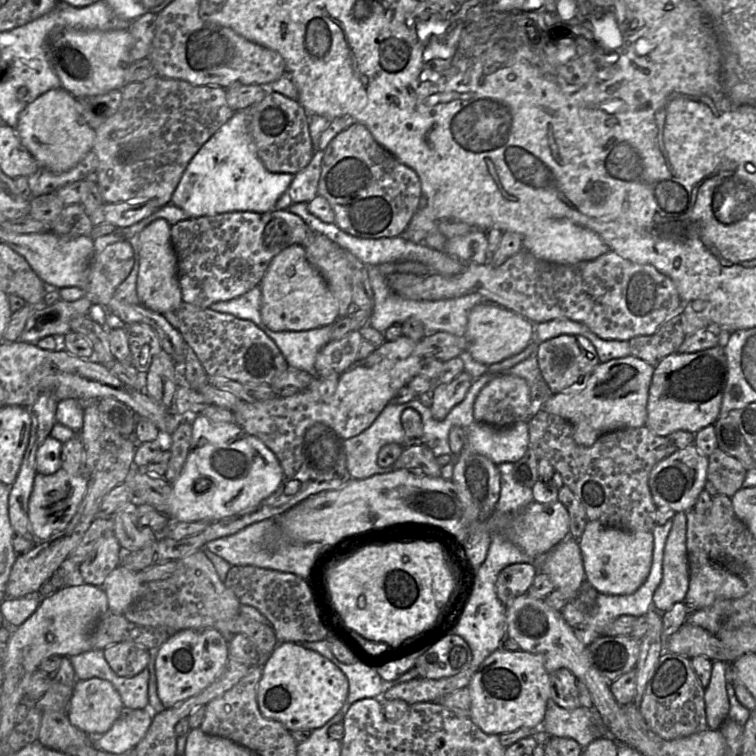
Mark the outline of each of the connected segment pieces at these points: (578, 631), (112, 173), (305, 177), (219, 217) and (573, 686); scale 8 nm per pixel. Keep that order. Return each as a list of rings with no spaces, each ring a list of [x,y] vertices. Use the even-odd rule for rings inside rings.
[[[673,518],[664,525],[655,525],[652,529],[654,537],[654,549],[652,566],[646,581],[636,592],[630,595],[606,595],[599,593],[592,608],[583,609],[581,601],[576,598],[571,600],[562,610],[563,618],[572,628],[576,638],[586,647],[600,636],[605,636],[604,631],[620,616],[631,615],[634,617],[646,616],[653,608],[653,596],[660,586],[663,577],[663,556],[668,535],[673,526]]]
[[[155,75],[141,82],[129,82],[121,89],[122,101],[118,110],[108,118],[103,124],[95,129],[95,141],[92,150],[95,151],[99,164],[95,174],[95,179],[99,191],[105,203],[118,203],[135,198],[148,198],[157,203],[160,208],[171,202],[172,195],[177,188],[181,177],[189,164],[190,160],[199,151],[202,145],[235,113],[226,100],[226,89],[213,85],[192,85],[189,82],[178,79],[166,79]]]
[[[316,150],[310,163],[295,175],[287,189],[293,203],[308,203],[318,195],[323,155],[323,151]]]
[[[271,210],[265,213],[251,211],[225,212],[213,216],[190,217],[171,225],[171,241],[177,256],[177,276],[182,301],[199,308],[237,298],[260,282],[271,262],[283,249],[299,244],[305,247],[314,232],[296,214],[289,210]]]
[[[561,668],[549,675],[550,700],[566,710],[574,710],[581,707],[578,679],[566,668]]]

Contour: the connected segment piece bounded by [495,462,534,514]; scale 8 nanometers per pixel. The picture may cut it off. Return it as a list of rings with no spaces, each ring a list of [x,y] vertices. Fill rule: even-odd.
[[[504,462],[497,466],[501,475],[501,490],[495,511],[502,514],[518,514],[534,502],[532,489],[516,482],[514,463]]]

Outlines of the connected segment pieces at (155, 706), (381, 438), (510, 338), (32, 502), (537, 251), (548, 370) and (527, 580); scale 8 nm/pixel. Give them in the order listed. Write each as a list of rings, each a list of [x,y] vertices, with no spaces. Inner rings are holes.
[[[149,649],[150,661],[147,667],[149,669],[148,706],[143,709],[124,707],[113,726],[102,736],[96,737],[98,747],[102,750],[114,754],[123,754],[134,749],[147,733],[154,715],[166,709],[158,696],[157,690],[155,660],[158,649]]]
[[[417,398],[405,404],[389,403],[370,427],[359,435],[344,440],[343,445],[346,454],[346,467],[351,479],[362,480],[374,475],[385,474],[393,471],[391,466],[382,468],[377,464],[378,453],[383,446],[392,443],[392,440],[395,440],[396,443],[401,445],[403,448],[411,447],[407,446],[409,439],[401,423],[401,415],[406,409],[412,409],[412,402],[416,402],[422,406],[422,403]]]
[[[485,301],[476,305],[469,314],[464,335],[467,352],[479,363],[498,363],[524,350],[534,340],[534,330],[535,325],[524,317]]]
[[[64,468],[51,475],[36,474],[29,499],[28,518],[31,532],[38,541],[48,539],[69,525],[85,496],[88,483],[88,476],[84,473],[71,474]]]
[[[569,219],[554,220],[542,230],[524,236],[522,246],[536,258],[557,264],[590,261],[610,251],[610,248],[597,233]]]
[[[560,335],[537,346],[538,367],[552,394],[579,387],[599,363],[593,344],[581,335]]]
[[[516,563],[505,567],[498,575],[495,589],[498,599],[509,606],[517,597],[527,594],[537,575],[530,563]]]

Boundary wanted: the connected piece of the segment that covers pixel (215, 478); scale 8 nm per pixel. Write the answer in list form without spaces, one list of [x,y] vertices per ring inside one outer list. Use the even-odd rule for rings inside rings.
[[[202,414],[189,418],[192,438],[189,454],[168,497],[168,516],[173,521],[216,522],[247,508],[256,508],[284,480],[274,453],[237,423],[215,423]]]

